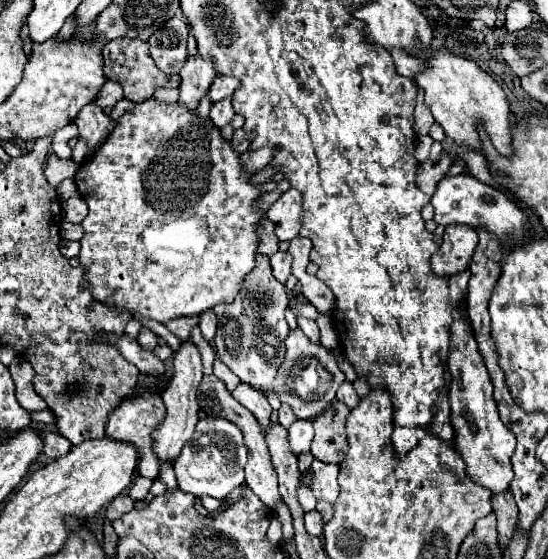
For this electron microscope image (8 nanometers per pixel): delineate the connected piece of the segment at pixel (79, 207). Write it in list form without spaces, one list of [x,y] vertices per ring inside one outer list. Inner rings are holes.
[[[74,195],[62,203],[62,215],[70,223],[80,223],[86,217],[86,211],[88,211],[88,207],[86,207],[84,199],[78,195]]]

